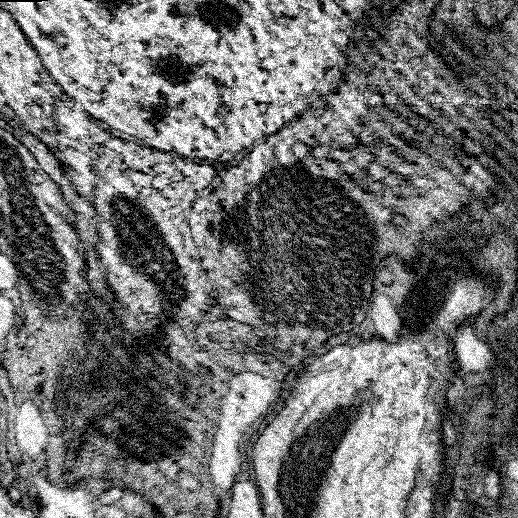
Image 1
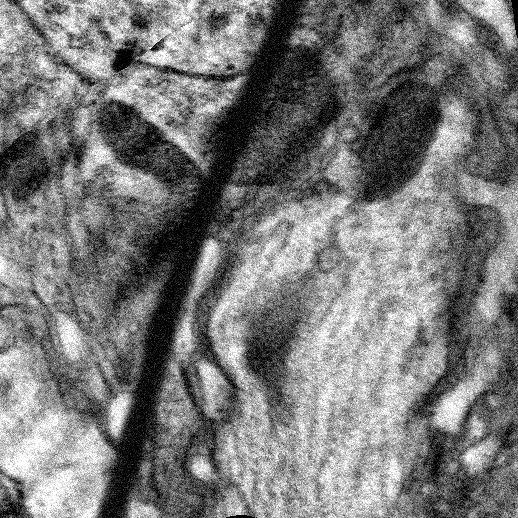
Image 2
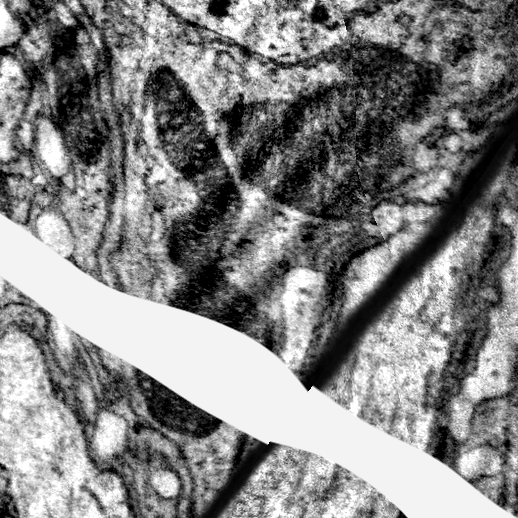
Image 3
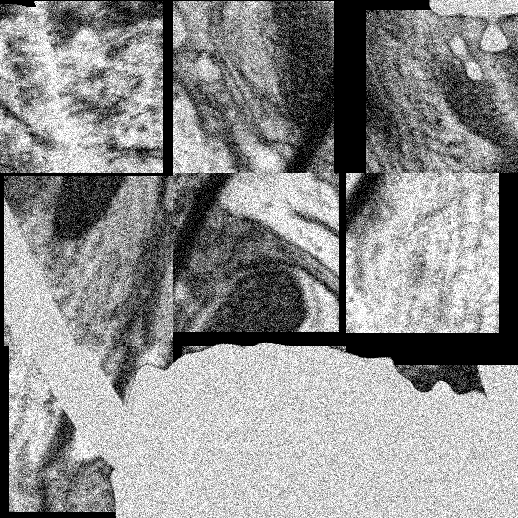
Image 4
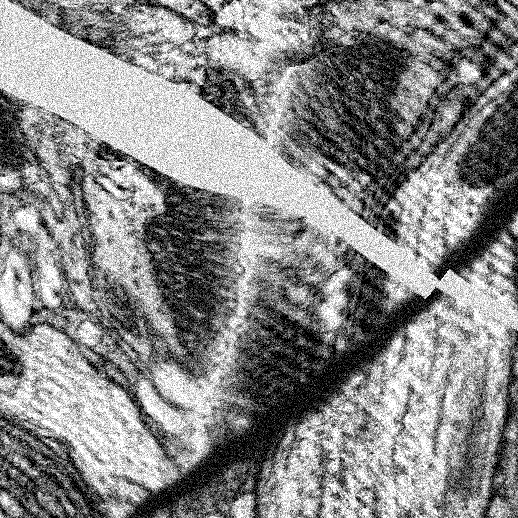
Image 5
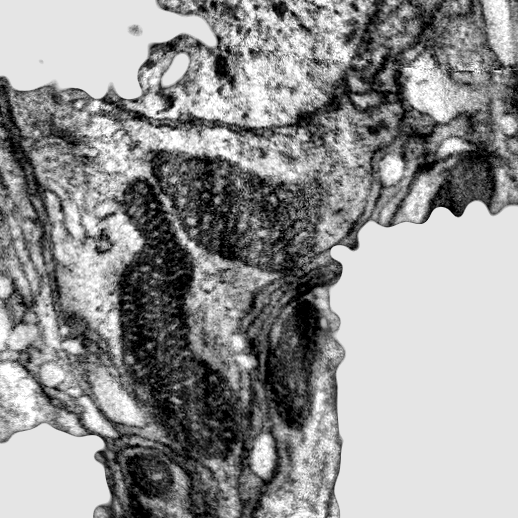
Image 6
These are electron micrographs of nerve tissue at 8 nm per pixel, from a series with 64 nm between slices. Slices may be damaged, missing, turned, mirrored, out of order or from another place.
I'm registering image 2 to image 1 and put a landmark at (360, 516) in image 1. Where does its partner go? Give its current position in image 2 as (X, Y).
(354, 382)

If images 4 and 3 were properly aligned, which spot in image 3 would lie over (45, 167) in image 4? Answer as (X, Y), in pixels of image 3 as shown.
(142, 25)

